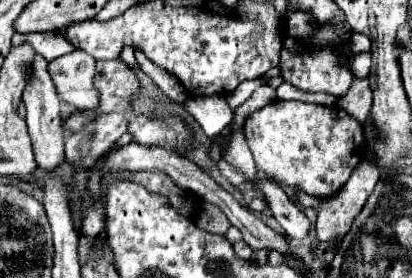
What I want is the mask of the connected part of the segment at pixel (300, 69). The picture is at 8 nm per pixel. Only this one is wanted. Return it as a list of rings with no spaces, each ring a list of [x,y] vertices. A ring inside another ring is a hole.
[[[317,47],[315,57],[303,55],[295,57],[283,51],[281,55],[281,75],[287,83],[303,89],[303,91],[323,91],[331,93],[335,97],[341,97],[349,91],[353,75],[349,69],[341,71],[341,51],[329,51],[323,47]]]

